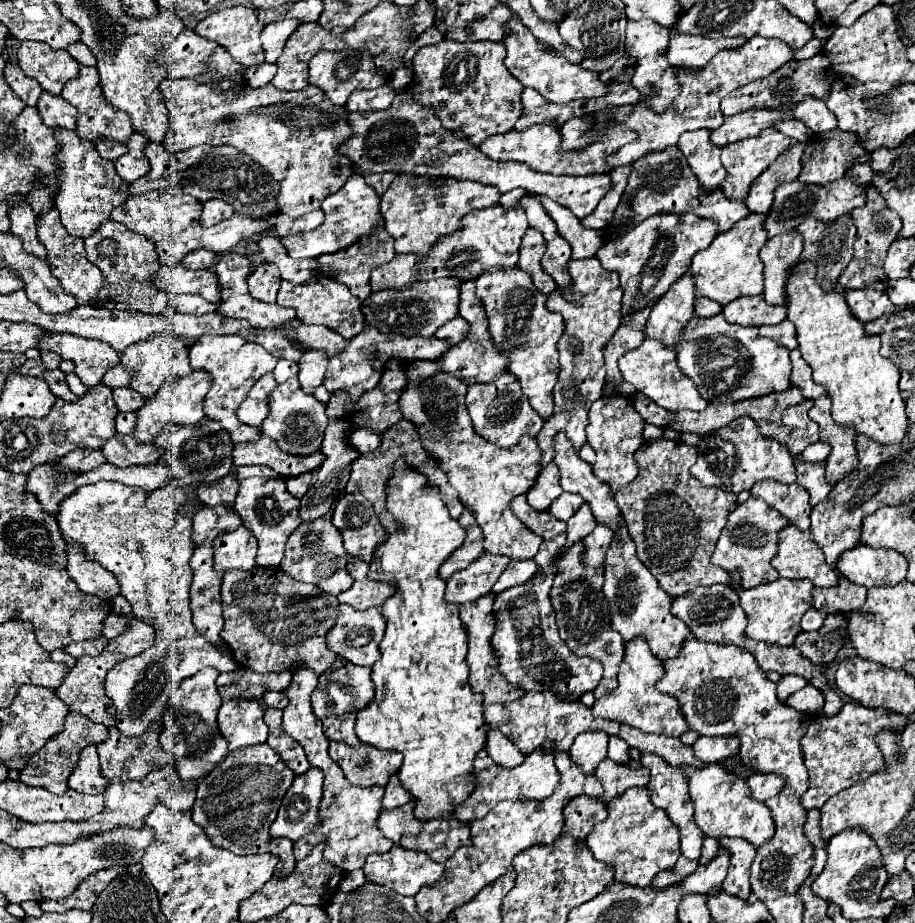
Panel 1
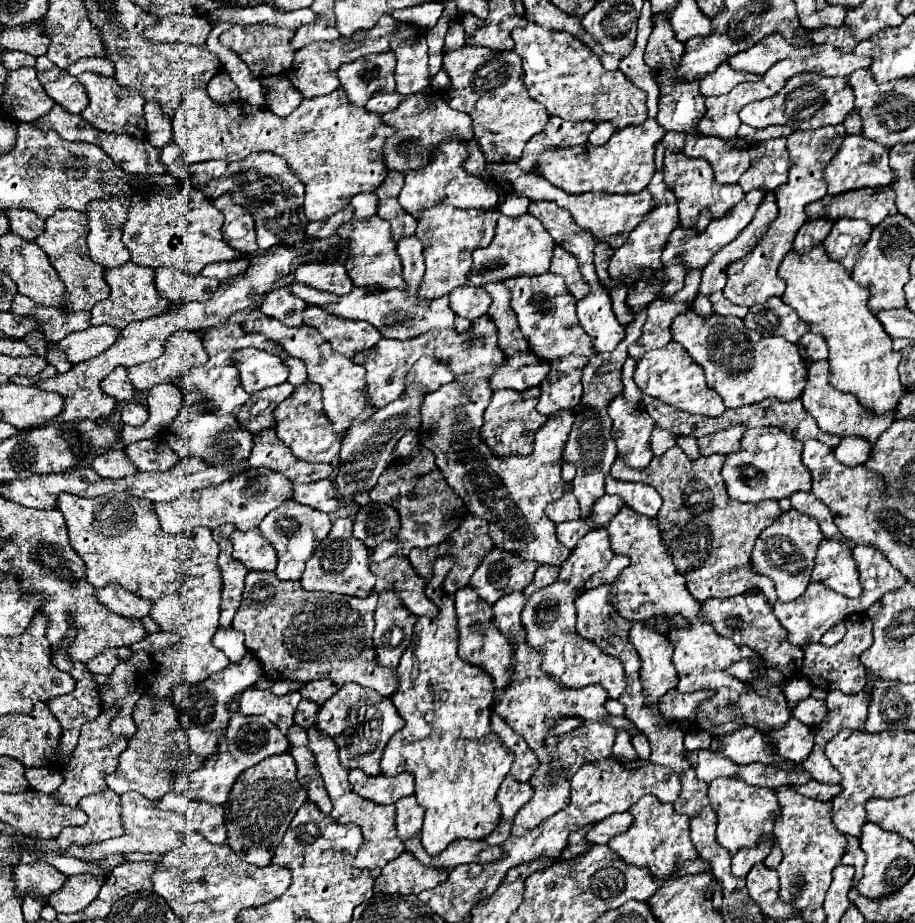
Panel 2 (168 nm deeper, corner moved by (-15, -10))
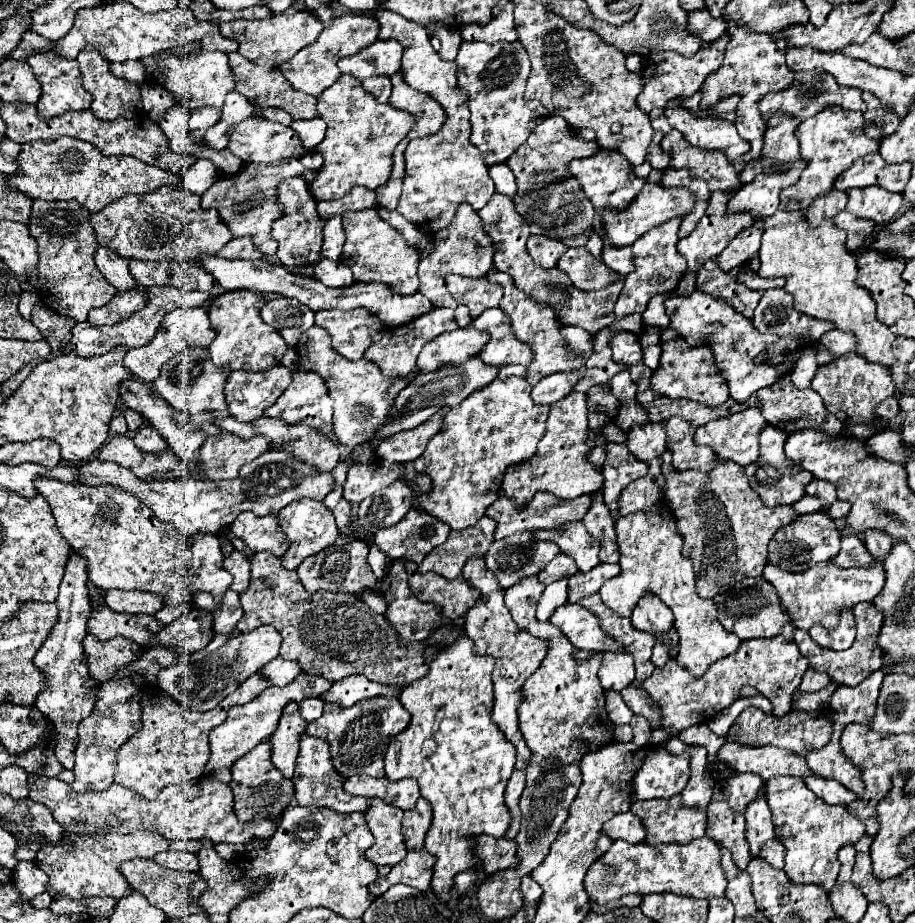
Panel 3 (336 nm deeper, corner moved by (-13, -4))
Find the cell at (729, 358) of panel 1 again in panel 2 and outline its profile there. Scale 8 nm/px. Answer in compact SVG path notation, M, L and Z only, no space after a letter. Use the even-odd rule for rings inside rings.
M690 309L672 321L672 339L676 339L690 353L690 357L704 369L708 387L712 387L724 399L728 409L752 405L772 397L780 401L792 401L802 395L802 389L806 385L806 369L798 353L798 347L782 337L762 337L756 331L746 329L744 321L738 317L722 317L716 313L712 313L710 317L700 317Z

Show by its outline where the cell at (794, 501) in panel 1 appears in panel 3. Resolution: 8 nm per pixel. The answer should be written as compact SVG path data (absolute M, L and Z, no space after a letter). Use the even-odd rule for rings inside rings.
M812 479L808 485L806 485L806 495L810 497L816 497L820 503L822 503L822 509L828 511L830 505L836 501L836 493L834 493L834 487L826 481L818 481L818 479Z

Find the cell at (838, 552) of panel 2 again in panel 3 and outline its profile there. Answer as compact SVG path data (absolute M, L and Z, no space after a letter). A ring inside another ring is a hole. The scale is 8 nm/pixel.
M846 535L840 539L840 553L830 561L838 567L866 567L870 565L872 557L862 541L860 535Z

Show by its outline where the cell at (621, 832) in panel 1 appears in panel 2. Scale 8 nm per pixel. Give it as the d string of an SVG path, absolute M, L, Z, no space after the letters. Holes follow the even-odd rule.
M644 795L638 803L630 807L628 813L634 817L634 825L626 833L610 839L608 843L608 847L612 847L612 851L620 855L626 865L650 867L656 879L666 879L676 871L676 865L698 857L698 851L694 849L694 843L688 833L688 815L676 813L670 803L662 803L652 795Z

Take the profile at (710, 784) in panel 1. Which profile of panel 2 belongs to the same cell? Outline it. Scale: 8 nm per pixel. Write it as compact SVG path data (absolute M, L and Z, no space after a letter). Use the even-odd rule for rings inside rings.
M720 777L710 783L708 797L710 797L712 809L718 815L716 839L730 853L736 853L742 847L754 847L762 835L772 835L774 821L780 813L780 805L772 789L754 787L734 777Z

